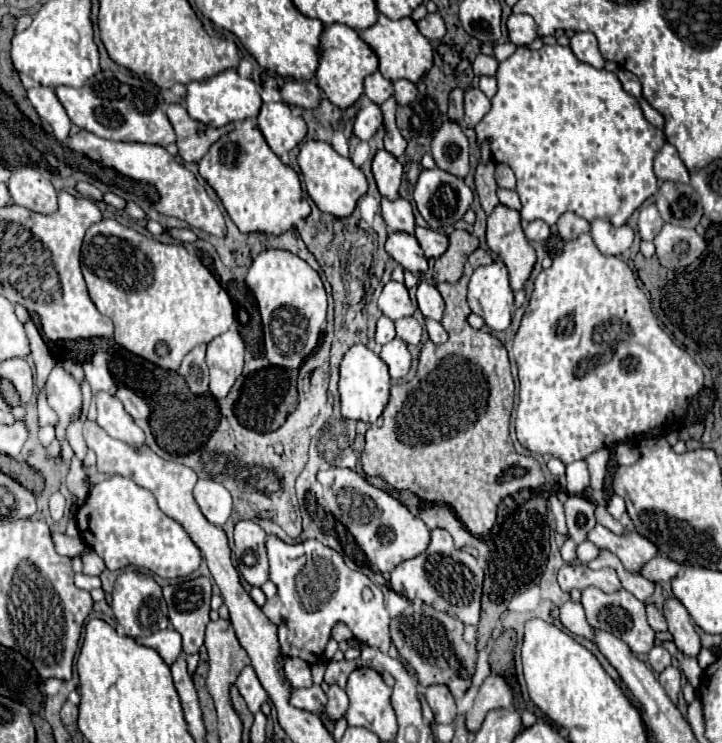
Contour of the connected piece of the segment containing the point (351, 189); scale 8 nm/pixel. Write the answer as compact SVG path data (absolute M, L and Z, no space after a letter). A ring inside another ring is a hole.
M310 140L300 148L298 154L298 164L304 176L304 184L306 184L306 192L310 194L310 198L314 200L314 204L326 212L332 214L336 218L348 218L352 216L358 200L368 192L368 180L362 174L360 168L356 168L350 158L340 156L330 144L326 142L316 142Z

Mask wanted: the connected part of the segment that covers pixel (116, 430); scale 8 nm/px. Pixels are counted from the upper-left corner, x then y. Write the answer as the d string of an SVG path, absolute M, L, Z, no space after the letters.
M98 392L96 396L98 426L102 426L112 438L118 438L130 446L144 446L144 432L126 414L122 402L108 392Z

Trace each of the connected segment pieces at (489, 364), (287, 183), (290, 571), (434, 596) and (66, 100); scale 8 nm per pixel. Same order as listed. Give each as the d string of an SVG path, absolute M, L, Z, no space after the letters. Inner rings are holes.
M476 250L470 254L464 276L458 282L438 284L438 290L446 302L442 322L448 332L448 342L436 346L428 340L422 346L416 376L410 382L390 388L390 402L382 414L384 424L366 432L366 448L362 452L362 466L368 476L378 474L396 490L410 490L428 504L450 506L454 514L458 514L458 520L464 522L474 536L482 536L492 528L496 508L504 496L510 496L522 488L538 488L544 484L544 472L538 460L518 454L510 440L508 424L514 400L514 380L506 348L492 334L474 330L466 322L466 314L470 314L466 300L468 280L478 266L486 266L490 262L492 258L486 250Z
M254 120L240 122L232 132L214 142L198 166L200 176L214 188L228 216L244 234L284 234L296 226L300 218L310 214L310 204L302 194L298 174L282 164L268 148Z
M268 534L266 550L270 562L270 580L278 586L278 594L268 598L262 610L268 620L278 626L280 646L286 656L302 658L308 664L318 662L336 622L346 622L358 642L374 646L384 654L388 652L392 644L390 614L384 606L382 590L374 586L366 574L350 570L336 550L316 540L286 544L276 534ZM364 586L374 592L370 602L362 600Z
M432 530L432 542L426 552L416 558L400 562L390 572L390 586L394 592L406 596L408 600L422 598L428 606L442 610L464 624L478 624L480 618L480 596L482 596L482 568L476 558L454 546L454 540L446 530Z
M100 70L94 74L94 78L90 78L90 82L86 82L86 86L58 86L54 92L66 108L70 120L82 130L88 130L100 138L158 146L166 146L176 140L174 128L164 112L164 98L160 88L148 80L140 80L126 70Z

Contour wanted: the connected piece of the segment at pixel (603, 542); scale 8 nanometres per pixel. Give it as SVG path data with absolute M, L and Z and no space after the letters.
M602 524L594 526L594 530L588 534L588 540L604 550L614 552L622 560L628 572L638 572L644 562L648 562L652 556L658 554L656 546L650 540L646 540L644 536L640 536L638 532L616 536Z

